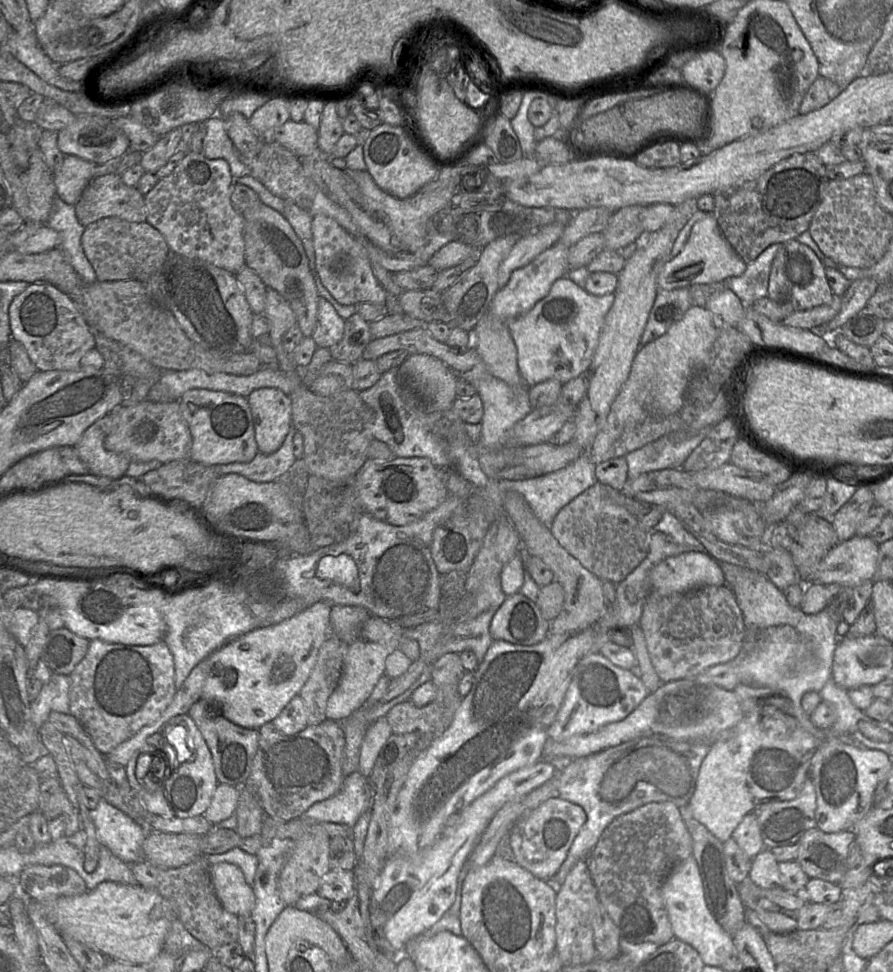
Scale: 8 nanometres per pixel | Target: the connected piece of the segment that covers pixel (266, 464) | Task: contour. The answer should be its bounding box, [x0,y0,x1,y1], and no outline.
[212,424,297,483]

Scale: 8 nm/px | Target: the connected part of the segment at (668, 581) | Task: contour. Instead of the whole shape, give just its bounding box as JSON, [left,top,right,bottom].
[650,552,725,594]

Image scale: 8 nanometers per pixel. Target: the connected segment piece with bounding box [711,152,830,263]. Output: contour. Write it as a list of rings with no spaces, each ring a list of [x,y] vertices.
[[[815,152],[796,153],[754,180],[712,193],[713,216],[725,239],[749,263],[770,245],[796,239],[809,228],[829,180],[826,166]]]

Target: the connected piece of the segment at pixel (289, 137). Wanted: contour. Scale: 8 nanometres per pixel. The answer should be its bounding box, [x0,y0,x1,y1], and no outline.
[272,120,318,157]

